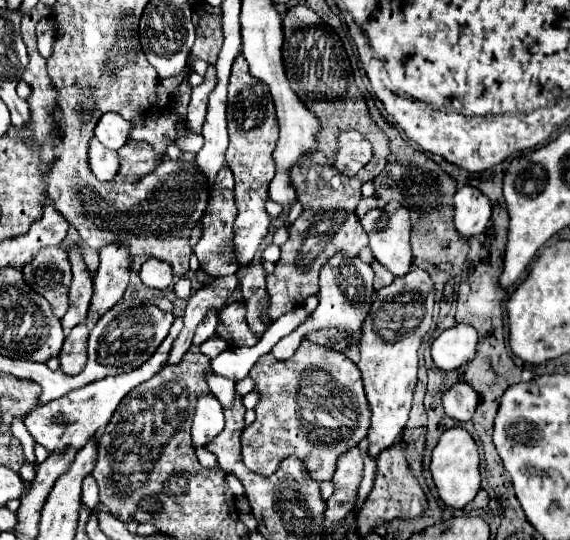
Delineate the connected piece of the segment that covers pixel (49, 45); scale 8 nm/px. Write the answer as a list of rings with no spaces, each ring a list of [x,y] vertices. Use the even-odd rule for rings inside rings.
[[[43,18],[37,22],[37,48],[43,58],[49,58],[53,50],[55,40],[55,20]]]

